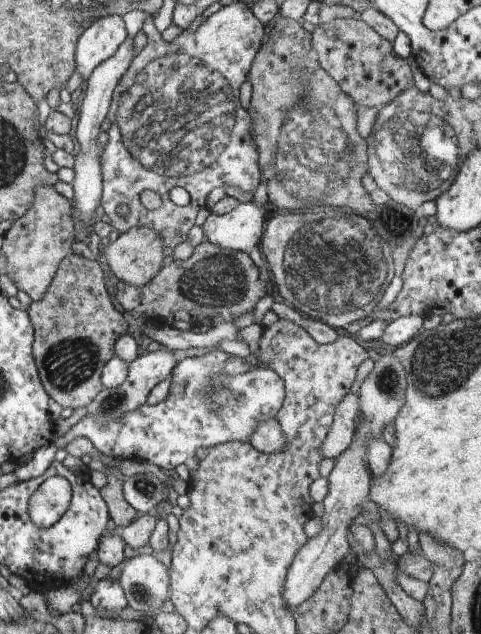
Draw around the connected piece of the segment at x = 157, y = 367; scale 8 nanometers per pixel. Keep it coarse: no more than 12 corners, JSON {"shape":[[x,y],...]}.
{"shape":[[173,351],[138,356],[121,386],[87,407],[99,425],[145,406],[173,375]]}

